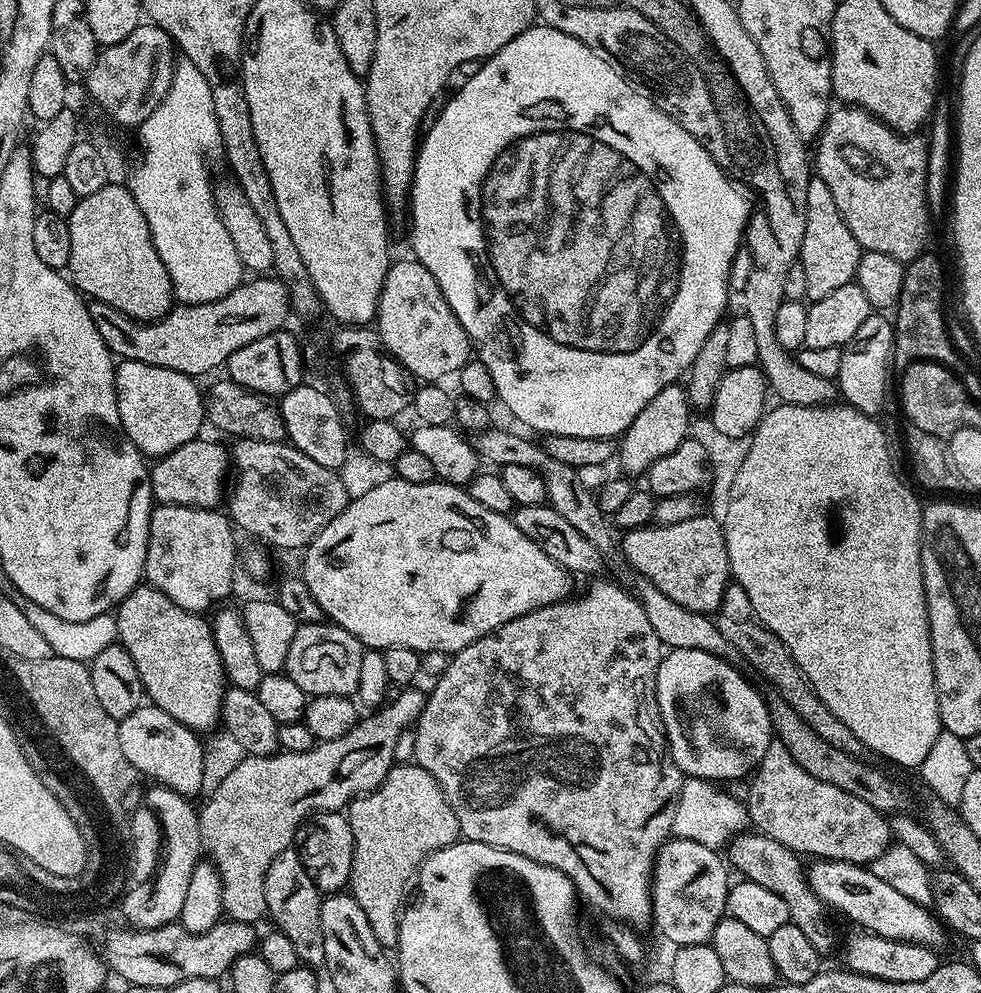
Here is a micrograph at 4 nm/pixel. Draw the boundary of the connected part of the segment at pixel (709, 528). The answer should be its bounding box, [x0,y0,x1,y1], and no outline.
[618,514,730,614]

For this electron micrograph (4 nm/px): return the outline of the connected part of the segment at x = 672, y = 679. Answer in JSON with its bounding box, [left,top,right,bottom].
[656,648,774,782]

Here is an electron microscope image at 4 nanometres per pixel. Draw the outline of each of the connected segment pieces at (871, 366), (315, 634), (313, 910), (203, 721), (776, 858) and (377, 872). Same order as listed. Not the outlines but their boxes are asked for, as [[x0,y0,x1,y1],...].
[[838,314,896,417],[284,622,365,698],[266,847,325,970],[114,582,226,734],[726,830,836,954],[346,762,461,950]]

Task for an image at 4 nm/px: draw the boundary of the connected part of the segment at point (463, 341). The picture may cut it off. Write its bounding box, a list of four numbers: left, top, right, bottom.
[374,258,470,382]

